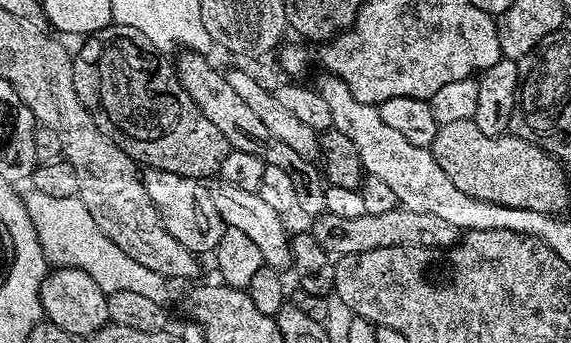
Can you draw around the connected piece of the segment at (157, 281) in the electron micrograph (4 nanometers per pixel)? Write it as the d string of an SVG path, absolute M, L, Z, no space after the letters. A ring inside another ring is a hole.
M30 189L24 195L27 216L31 216L31 224L35 224L35 232L39 236L39 244L43 248L45 257L54 267L79 268L103 288L106 296L115 292L136 292L139 296L147 296L162 304L168 303L169 290L167 279L159 276L159 272L151 272L151 268L143 268L115 240L111 240L95 224L91 212L87 212L87 204L78 196L76 198L60 198L59 196L46 196L44 192Z

